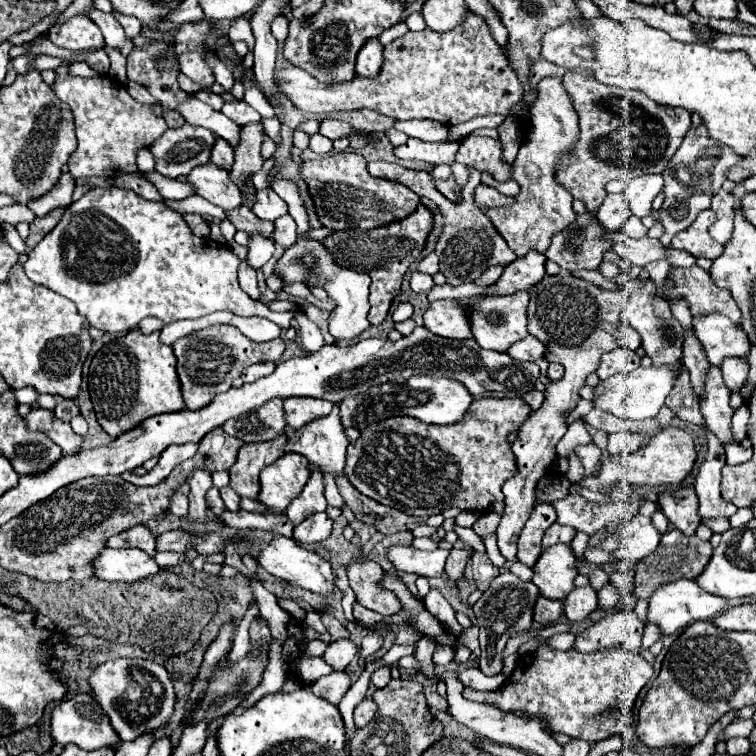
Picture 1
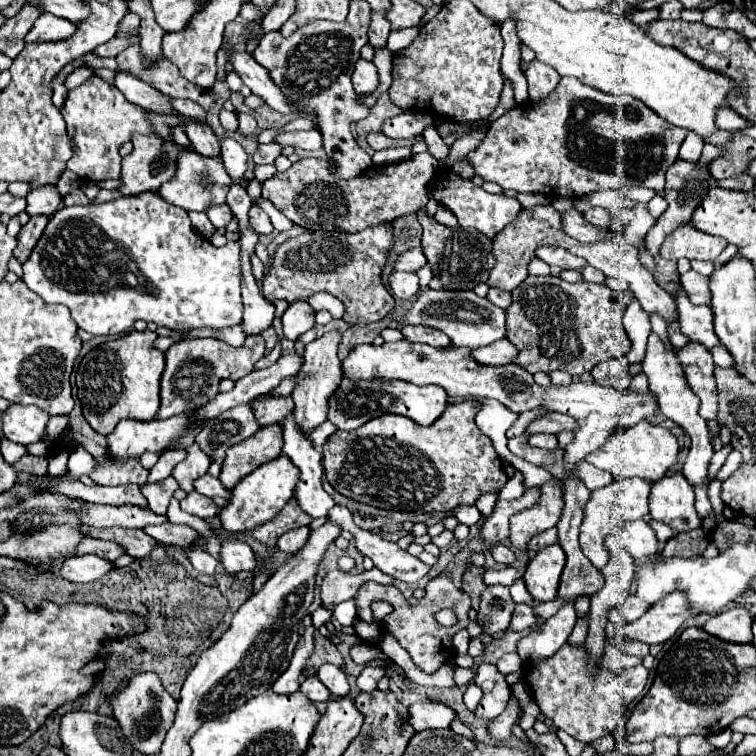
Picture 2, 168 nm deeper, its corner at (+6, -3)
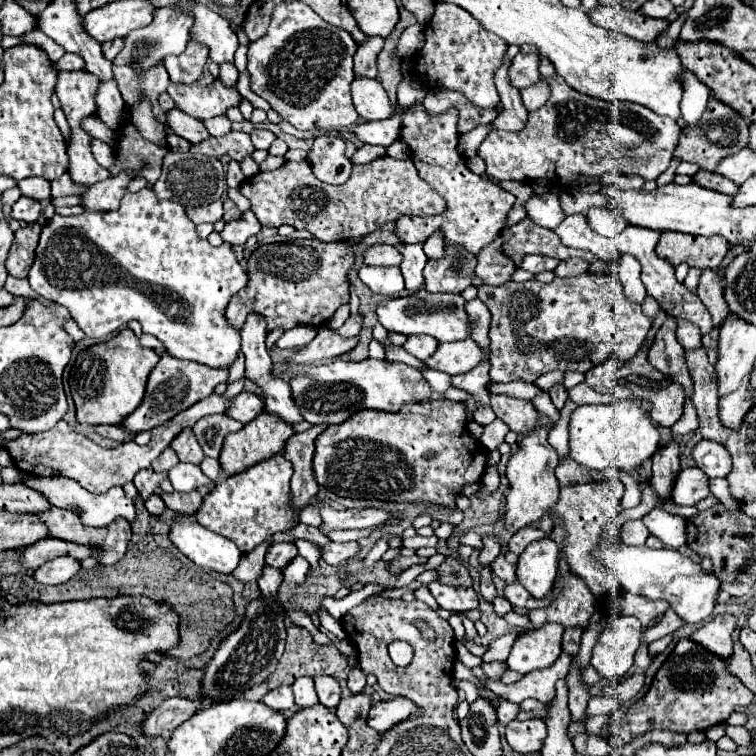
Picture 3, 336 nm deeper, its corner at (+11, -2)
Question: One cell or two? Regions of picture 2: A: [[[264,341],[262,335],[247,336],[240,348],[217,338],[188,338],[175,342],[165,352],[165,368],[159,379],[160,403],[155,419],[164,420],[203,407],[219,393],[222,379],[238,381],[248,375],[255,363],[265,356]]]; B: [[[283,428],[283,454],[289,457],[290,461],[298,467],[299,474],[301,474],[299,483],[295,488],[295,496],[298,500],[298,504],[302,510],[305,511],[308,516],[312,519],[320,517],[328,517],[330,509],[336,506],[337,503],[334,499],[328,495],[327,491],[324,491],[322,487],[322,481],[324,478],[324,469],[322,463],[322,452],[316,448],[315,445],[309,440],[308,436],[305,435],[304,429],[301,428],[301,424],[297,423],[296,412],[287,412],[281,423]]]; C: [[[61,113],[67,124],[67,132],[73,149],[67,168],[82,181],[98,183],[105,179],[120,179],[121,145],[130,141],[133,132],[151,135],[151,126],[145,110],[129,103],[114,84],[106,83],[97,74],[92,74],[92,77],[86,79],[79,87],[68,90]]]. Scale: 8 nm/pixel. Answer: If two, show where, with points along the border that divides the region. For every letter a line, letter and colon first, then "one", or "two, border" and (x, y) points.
A: one
B: one
C: one

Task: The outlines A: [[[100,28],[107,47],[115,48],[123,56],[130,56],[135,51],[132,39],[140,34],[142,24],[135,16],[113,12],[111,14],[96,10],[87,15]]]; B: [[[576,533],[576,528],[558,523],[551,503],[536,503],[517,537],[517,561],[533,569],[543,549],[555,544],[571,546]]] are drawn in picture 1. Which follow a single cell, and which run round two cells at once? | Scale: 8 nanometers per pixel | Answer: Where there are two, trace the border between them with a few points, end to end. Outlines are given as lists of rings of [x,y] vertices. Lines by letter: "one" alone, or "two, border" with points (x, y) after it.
A: two, border (113, 12), (115, 19), (131, 39)
B: two, border (556, 521), (543, 534), (541, 540), (543, 548)

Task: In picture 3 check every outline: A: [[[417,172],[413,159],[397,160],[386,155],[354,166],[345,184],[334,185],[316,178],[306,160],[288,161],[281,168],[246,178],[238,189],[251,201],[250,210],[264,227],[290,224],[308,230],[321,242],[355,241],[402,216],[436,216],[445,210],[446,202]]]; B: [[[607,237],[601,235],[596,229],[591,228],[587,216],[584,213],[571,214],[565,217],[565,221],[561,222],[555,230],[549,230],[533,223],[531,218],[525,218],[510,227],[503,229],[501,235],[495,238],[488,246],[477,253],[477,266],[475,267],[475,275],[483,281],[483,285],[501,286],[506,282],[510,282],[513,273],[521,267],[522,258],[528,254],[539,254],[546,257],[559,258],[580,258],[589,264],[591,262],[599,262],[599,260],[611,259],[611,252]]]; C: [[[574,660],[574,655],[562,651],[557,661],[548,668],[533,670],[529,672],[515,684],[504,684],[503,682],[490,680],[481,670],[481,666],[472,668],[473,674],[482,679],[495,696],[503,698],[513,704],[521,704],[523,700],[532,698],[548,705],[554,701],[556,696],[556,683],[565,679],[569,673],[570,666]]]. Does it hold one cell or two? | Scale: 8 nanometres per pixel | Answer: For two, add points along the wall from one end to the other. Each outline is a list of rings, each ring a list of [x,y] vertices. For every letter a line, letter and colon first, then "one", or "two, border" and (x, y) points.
A: one
B: two, border (554, 230), (556, 236), (563, 243), (587, 249), (602, 259)
C: one

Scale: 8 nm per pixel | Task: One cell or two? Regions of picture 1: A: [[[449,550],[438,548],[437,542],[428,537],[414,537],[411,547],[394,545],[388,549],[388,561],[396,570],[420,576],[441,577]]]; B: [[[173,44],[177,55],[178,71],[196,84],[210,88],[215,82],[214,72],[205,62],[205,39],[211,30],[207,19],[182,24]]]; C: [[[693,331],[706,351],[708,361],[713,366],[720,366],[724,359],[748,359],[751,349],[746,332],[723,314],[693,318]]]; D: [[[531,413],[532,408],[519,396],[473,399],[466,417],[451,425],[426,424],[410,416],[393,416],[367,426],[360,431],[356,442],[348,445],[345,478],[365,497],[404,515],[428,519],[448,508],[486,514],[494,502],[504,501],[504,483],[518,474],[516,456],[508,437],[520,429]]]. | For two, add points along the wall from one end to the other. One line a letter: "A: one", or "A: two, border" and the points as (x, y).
A: two, border (411, 547), (422, 550), (438, 548)
B: one
C: one
D: one

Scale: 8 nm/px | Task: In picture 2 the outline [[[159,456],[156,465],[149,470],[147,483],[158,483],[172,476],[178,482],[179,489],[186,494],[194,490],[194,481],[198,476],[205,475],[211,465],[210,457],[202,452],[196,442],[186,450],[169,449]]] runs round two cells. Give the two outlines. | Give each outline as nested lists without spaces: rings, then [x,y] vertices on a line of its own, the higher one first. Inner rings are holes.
[[[196,442],[186,447],[186,459],[178,463],[177,467],[171,473],[171,476],[178,482],[179,489],[185,491],[186,494],[194,490],[193,483],[198,476],[205,475],[210,468],[211,459],[202,449],[196,445]]]
[[[179,448],[169,449],[159,456],[160,459],[158,459],[156,465],[149,470],[147,483],[158,483],[171,476],[174,467],[177,467],[183,459],[186,459],[187,454],[184,449]]]

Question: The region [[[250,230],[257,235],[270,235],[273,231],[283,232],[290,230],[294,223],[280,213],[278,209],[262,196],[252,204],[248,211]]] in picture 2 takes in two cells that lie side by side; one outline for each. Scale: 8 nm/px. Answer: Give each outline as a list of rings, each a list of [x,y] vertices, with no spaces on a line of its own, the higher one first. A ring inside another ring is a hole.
[[[262,196],[258,198],[257,201],[254,203],[255,205],[258,205],[265,213],[270,217],[270,220],[273,224],[272,227],[275,228],[278,232],[288,231],[290,230],[294,223],[288,219],[288,217],[285,217],[283,213],[280,213],[278,209],[268,201],[268,199],[264,199]]]
[[[252,204],[251,209],[248,211],[248,220],[250,230],[254,231],[257,235],[270,235],[275,228],[270,217],[266,215],[265,211],[258,207],[258,205]]]

